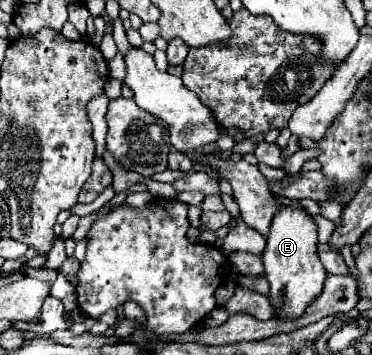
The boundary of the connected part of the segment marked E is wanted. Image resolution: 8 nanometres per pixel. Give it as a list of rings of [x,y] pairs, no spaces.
[[[281,204],[279,212],[271,222],[267,246],[263,250],[265,274],[271,284],[271,304],[279,312],[279,318],[299,318],[305,308],[321,294],[327,270],[323,268],[317,254],[317,224],[305,208]]]

